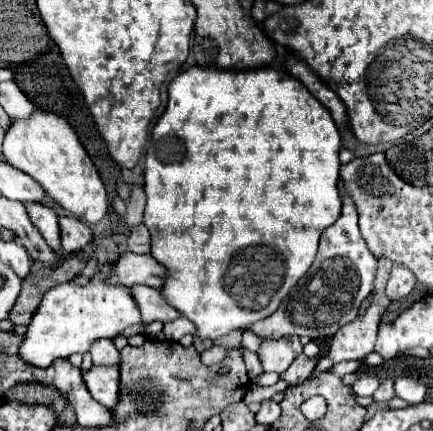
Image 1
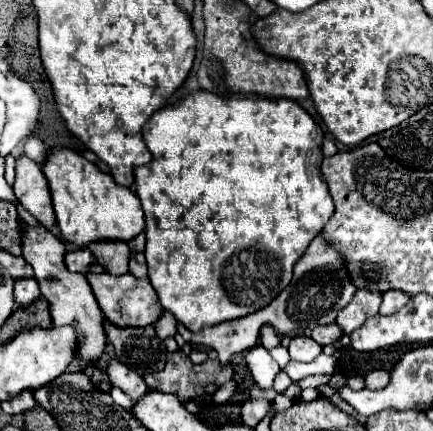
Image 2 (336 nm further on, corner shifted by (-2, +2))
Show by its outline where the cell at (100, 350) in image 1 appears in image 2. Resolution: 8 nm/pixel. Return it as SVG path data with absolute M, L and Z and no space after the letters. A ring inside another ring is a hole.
M112 359L108 363L108 369L106 371L110 375L112 385L114 387L120 387L128 397L132 397L132 399L138 401L138 399L142 399L142 397L146 397L150 393L150 389L146 387L142 375L138 375L136 371L124 367L118 359Z

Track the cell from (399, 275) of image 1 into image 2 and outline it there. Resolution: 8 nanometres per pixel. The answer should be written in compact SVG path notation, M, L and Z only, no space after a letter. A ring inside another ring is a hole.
M386 291L386 293L382 293L380 313L382 313L382 315L394 315L394 313L398 313L408 301L410 301L410 297L406 297L402 291Z

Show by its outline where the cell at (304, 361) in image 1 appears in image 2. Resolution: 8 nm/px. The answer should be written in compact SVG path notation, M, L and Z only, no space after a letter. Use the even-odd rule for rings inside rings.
M328 323L326 327L314 327L312 329L312 339L316 343L320 343L322 347L334 343L336 339L340 339L340 335L342 335L342 329L336 323Z

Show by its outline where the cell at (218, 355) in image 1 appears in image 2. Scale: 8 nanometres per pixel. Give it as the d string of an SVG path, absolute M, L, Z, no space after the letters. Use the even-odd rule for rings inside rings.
M257 345L246 352L245 360L253 381L260 385L260 389L270 389L280 367L274 363L269 351L262 345Z

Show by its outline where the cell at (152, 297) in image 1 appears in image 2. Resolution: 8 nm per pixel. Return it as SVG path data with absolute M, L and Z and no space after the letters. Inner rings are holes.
M110 273L86 275L86 279L88 279L104 315L116 327L144 327L144 325L156 323L156 319L162 315L162 307L158 305L156 291L148 279L136 279L130 273L126 273L122 277L114 277Z

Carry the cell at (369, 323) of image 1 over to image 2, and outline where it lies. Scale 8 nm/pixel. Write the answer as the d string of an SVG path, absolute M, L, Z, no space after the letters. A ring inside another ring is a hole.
M360 289L354 293L352 301L338 313L336 323L342 327L342 331L348 335L354 329L358 329L368 317L378 313L380 307L380 293L372 293L368 289Z

